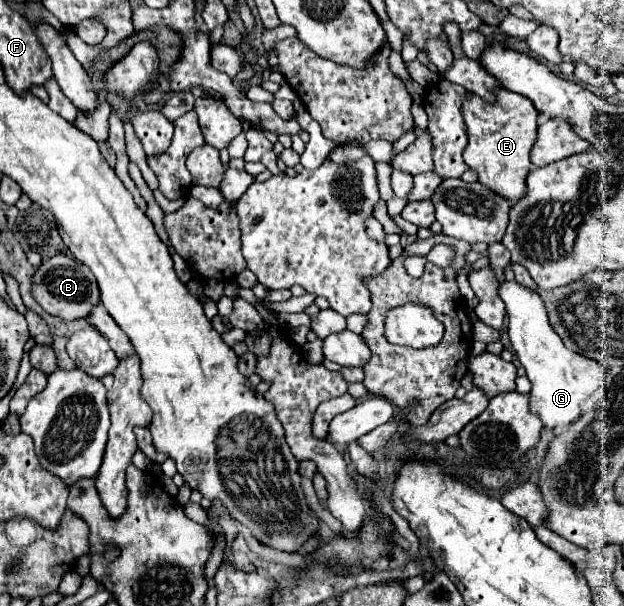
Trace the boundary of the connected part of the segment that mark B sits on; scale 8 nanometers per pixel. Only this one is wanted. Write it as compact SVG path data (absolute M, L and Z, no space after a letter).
M63 252L51 256L37 268L37 272L33 274L31 294L47 314L59 316L63 320L85 318L89 316L91 308L99 304L99 288L93 272L85 264L77 262L75 258L69 258Z

